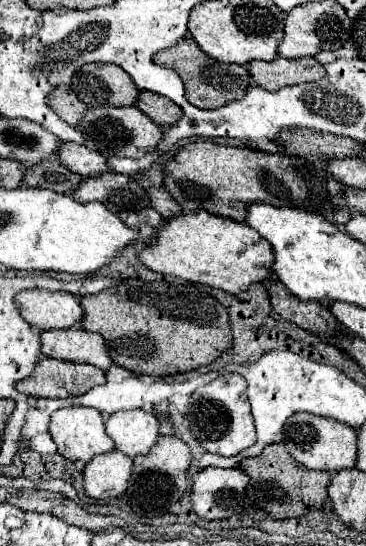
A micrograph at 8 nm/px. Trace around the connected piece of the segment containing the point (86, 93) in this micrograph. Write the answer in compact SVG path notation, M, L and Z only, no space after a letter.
M86 64L72 80L72 92L90 108L136 106L140 90L116 64Z

